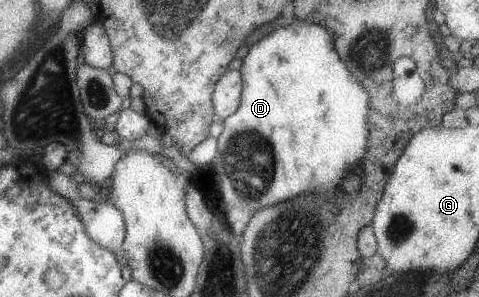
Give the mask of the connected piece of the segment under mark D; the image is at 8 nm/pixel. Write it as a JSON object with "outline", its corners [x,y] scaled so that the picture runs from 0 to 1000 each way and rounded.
{"outline":[[[616,64],[620,91],[603,84],[570,101],[553,125],[547,125],[532,152],[522,155],[520,178],[509,192],[509,209],[501,226],[505,246],[505,316],[501,350],[491,380],[468,401],[468,428],[463,448],[453,465],[455,508],[443,535],[445,562],[449,562],[447,606],[455,603],[461,660],[461,700],[499,697],[499,704],[516,704],[524,717],[532,717],[537,704],[549,704],[557,690],[574,690],[587,677],[599,677],[608,663],[620,663],[637,643],[687,643],[687,650],[706,650],[708,616],[716,599],[733,579],[739,556],[752,556],[760,532],[772,428],[768,421],[768,367],[772,327],[768,306],[754,286],[754,276],[716,226],[716,205],[704,172],[699,172],[697,131],[687,118],[683,94]]]}

